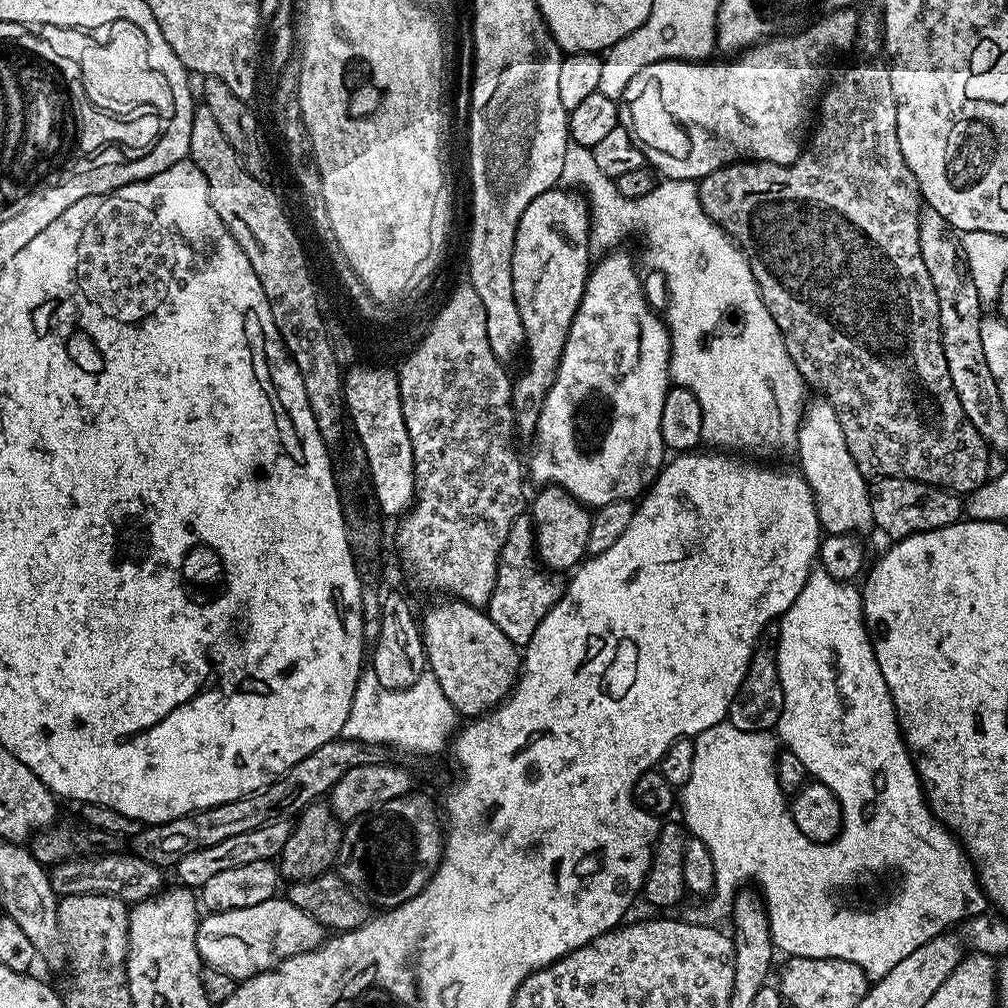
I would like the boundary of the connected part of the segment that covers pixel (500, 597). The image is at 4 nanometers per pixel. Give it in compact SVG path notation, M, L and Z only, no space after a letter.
M522 514L514 518L514 526L510 526L510 534L506 534L506 542L500 551L496 581L486 605L487 614L494 626L498 626L498 630L502 630L502 634L506 634L512 644L528 644L530 638L534 638L534 630L542 618L546 618L546 614L559 602L562 584L552 576L555 575L551 571L538 567L531 515Z

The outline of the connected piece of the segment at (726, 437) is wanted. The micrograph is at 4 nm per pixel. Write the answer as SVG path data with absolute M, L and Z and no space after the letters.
M569 143L566 150L566 162L562 162L561 181L569 189L583 190L586 193L586 199L590 209L590 244L593 249L604 248L600 250L612 250L617 247L619 240L624 240L627 236L632 236L635 232L641 232L644 240L648 243L648 260L664 275L664 284L668 287L668 316L666 323L668 326L668 335L672 337L672 353L668 355L668 375L671 383L678 388L689 388L698 398L698 406L702 406L702 434L704 435L703 443L711 446L716 450L736 450L732 448L749 448L750 451L756 452L761 448L764 452L780 452L783 448L789 450L796 447L796 434L800 431L800 421L802 413L806 407L804 391L806 385L804 379L798 374L790 354L786 354L786 346L770 310L766 310L764 299L760 293L760 287L756 284L754 274L748 265L748 259L745 258L744 252L740 247L728 237L702 210L700 201L700 189L692 182L660 182L657 183L650 194L646 194L637 200L626 198L623 192L620 192L615 183L609 177L598 170L598 162L594 162L591 151L579 148L577 144Z

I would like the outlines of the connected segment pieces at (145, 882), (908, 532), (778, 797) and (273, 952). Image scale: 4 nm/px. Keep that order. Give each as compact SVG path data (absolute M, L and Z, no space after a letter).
M133 852L104 853L103 856L95 858L65 860L49 869L52 889L60 896L72 896L76 892L106 892L125 902L151 900L163 887L162 876L163 869L146 862Z
M882 476L871 481L870 506L873 525L892 536L893 541L905 540L915 532L945 528L957 523L962 516L962 500L957 493L897 476Z
M813 567L812 573L806 578L806 586L802 586L802 594L794 598L790 610L786 610L780 617L778 627L780 627L780 641L775 641L774 647L778 678L784 687L782 690L784 715L777 722L775 731L784 735L783 747L787 751L798 754L802 766L806 766L809 777L814 778L817 784L826 785L834 794L834 798L838 798L842 810L840 835L826 844L819 844L801 834L798 826L792 824L792 813L786 803L786 794L778 786L776 777L778 747L776 748L775 742L771 740L771 735L768 732L738 730L733 724L727 722L710 726L710 730L702 730L695 736L694 770L690 770L690 782L686 782L679 793L678 804L681 809L684 807L684 820L689 828L687 831L695 839L703 842L712 859L716 879L714 896L725 902L731 901L738 889L747 885L744 883L753 876L757 884L755 887L768 909L773 945L779 951L781 948L782 951L788 952L789 957L838 958L846 962L854 962L854 966L858 966L873 981L877 981L890 970L894 970L894 966L898 966L898 962L902 962L906 954L914 954L918 946L930 942L930 938L949 931L965 918L981 915L987 909L984 907L989 907L990 901L985 896L983 888L980 887L980 881L972 861L968 858L968 853L964 851L960 841L933 816L932 809L928 806L920 778L912 764L913 755L904 745L904 738L900 734L900 724L896 721L892 695L882 678L882 670L878 666L876 655L872 650L872 642L868 638L868 630L864 626L861 589L855 583L843 584L830 578L830 574L826 574L824 568Z
M284 896L266 899L255 906L209 913L196 928L201 961L209 969L228 974L237 982L277 968L286 958L317 948L325 938L325 928Z

